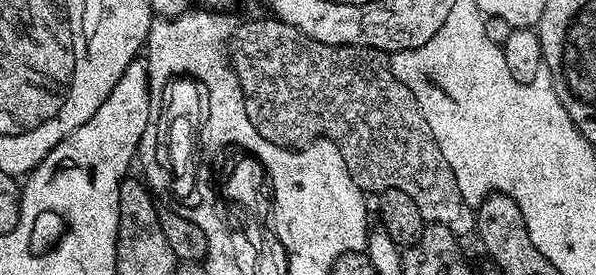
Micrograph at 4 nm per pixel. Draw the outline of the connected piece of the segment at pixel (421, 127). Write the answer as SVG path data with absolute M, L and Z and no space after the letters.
M268 19L238 23L227 49L229 63L243 90L245 109L259 134L280 148L294 150L315 140L329 140L339 146L351 178L366 193L380 194L388 188L403 190L403 194L411 194L426 222L447 226L459 238L465 238L468 232L470 235L475 228L475 210L463 198L459 182L455 182L455 174L447 158L443 158L427 118L423 118L415 94L395 78L389 56L374 48L340 48L315 42L315 38L307 38L295 26Z

